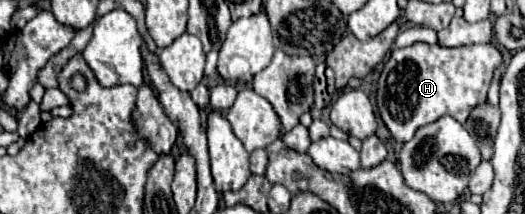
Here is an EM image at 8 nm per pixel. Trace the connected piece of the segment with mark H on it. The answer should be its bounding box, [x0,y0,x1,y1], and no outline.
[376,43,502,143]

